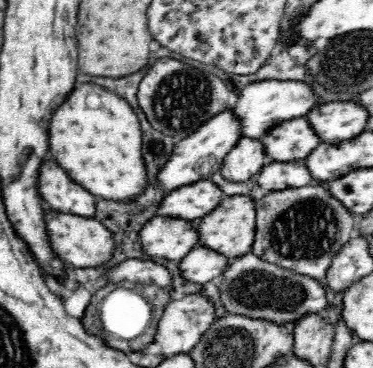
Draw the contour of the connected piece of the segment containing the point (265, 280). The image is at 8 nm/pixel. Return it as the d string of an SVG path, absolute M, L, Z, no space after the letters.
M252 253L233 259L216 281L215 305L223 306L223 315L242 315L292 326L311 314L322 314L327 305L325 289L316 279L262 261Z

